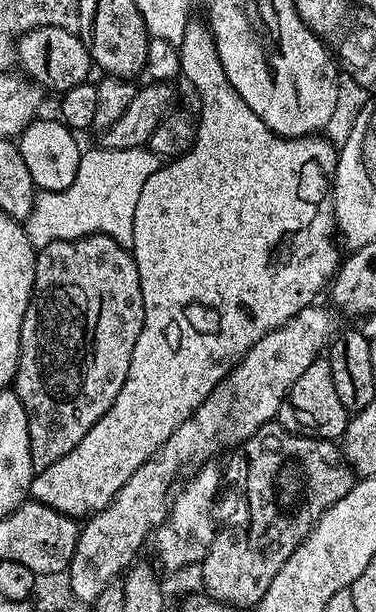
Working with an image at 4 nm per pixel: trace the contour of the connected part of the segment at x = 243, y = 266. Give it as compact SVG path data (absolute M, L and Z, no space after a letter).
M190 19L179 45L181 76L184 79L189 79L193 83L194 90L201 95L201 116L199 115L197 120L197 141L185 155L170 159L166 163L169 164L166 168L165 165L158 167L157 172L151 174L151 178L147 178L147 183L139 194L139 202L135 206L135 226L133 227L131 251L133 261L137 263L139 282L143 290L145 325L139 334L139 342L135 342L135 350L129 358L127 382L123 382L123 390L119 390L119 398L115 398L111 410L107 410L107 414L103 414L103 418L99 418L99 422L95 422L95 426L91 426L91 430L87 430L83 442L79 442L79 446L75 446L75 450L71 450L71 454L63 454L63 458L59 458L59 462L51 462L51 466L40 469L34 475L29 487L30 497L36 503L46 504L48 508L62 512L64 516L88 518L94 512L106 508L115 498L115 494L119 494L119 490L123 490L127 478L131 478L131 474L135 474L135 470L139 470L139 466L146 464L165 445L171 438L171 434L175 434L175 430L179 430L182 422L193 416L197 407L209 397L211 390L215 390L215 386L219 386L222 378L229 375L229 371L244 358L247 350L251 350L251 346L255 346L255 342L259 342L264 336L271 334L271 330L275 330L291 318L295 318L295 314L299 314L299 310L310 307L316 301L313 299L324 288L326 291L327 285L332 281L339 267L339 256L337 260L337 246L339 248L339 244L335 239L338 235L337 218L333 213L331 180L327 175L337 171L338 149L332 148L327 141L321 140L325 138L320 135L301 136L297 140L289 140L286 136L276 136L265 125L263 118L259 118L259 114L255 114L255 110L251 110L251 106L247 106L247 102L243 102L243 98L239 98L235 86L231 86L231 82L223 70L223 62L217 53L217 39L213 36L213 30L204 19L201 20Z

